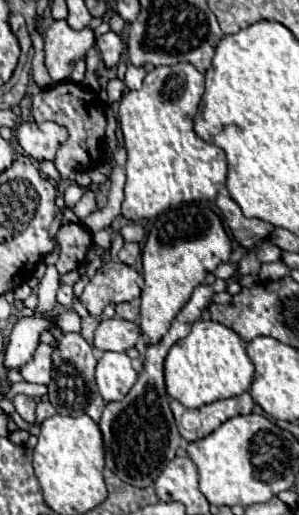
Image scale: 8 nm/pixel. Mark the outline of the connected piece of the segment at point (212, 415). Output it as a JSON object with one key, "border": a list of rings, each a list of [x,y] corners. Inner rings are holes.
{"border":[[[241,393],[237,397],[221,399],[199,409],[183,407],[179,401],[171,401],[169,407],[173,411],[181,437],[187,441],[197,441],[213,433],[223,421],[237,415],[249,415],[253,409],[253,399],[249,393]]]}

